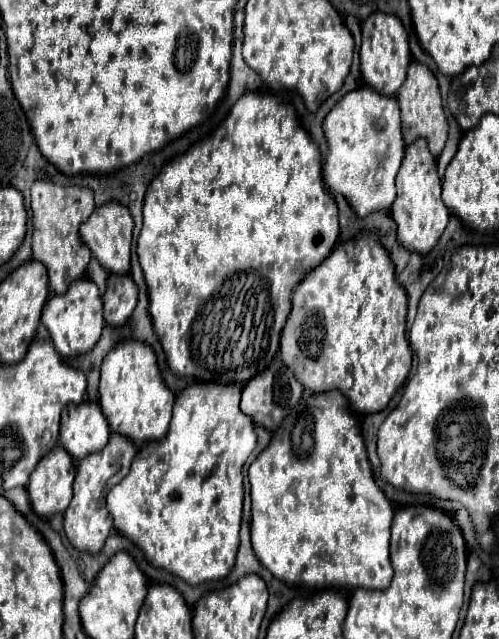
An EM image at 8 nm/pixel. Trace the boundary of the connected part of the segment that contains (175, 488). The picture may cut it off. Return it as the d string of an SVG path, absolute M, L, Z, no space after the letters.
M195 383L195 385L189 385L187 389L183 389L179 393L175 405L173 405L173 419L171 419L167 437L163 441L159 441L159 443L149 443L149 445L141 447L139 455L135 455L135 463L131 465L129 475L123 481L119 481L107 493L107 509L111 511L111 519L113 519L115 529L121 535L125 535L129 541L133 541L145 553L145 557L149 559L151 565L171 571L173 575L181 577L189 585L199 585L199 583L205 583L205 581L223 579L223 577L229 575L229 571L235 565L235 555L237 555L237 547L239 547L239 525L241 525L241 511L243 511L243 493L245 493L243 491L243 473L241 471L243 471L243 463L247 461L249 453L255 449L255 443L257 443L255 425L247 415L241 413L239 397L241 397L241 389L237 385L221 387L221 385L215 385L215 383L207 383L207 385Z

